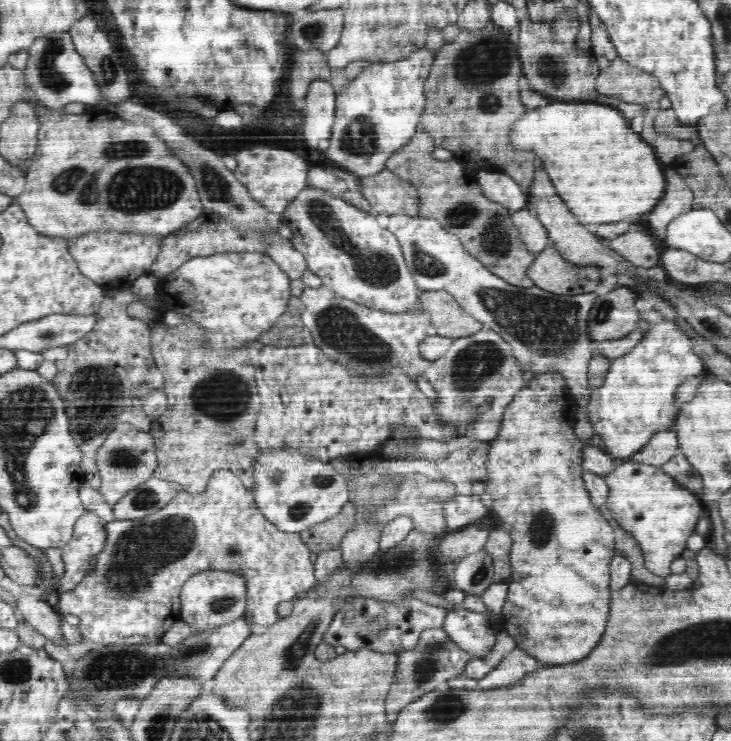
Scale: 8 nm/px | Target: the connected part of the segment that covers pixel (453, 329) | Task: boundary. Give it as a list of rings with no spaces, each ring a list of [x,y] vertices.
[[[421,291],[419,294],[422,310],[431,318],[437,335],[451,339],[472,336],[485,327],[458,304],[446,291]]]

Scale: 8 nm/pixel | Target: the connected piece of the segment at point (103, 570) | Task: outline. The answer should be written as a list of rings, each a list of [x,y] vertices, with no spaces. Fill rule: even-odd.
[[[216,469],[207,482],[207,487],[197,495],[184,490],[178,494],[164,508],[154,514],[134,520],[114,520],[106,524],[106,547],[96,560],[96,567],[92,572],[85,576],[81,584],[71,592],[59,594],[56,612],[60,615],[70,614],[76,616],[81,622],[78,626],[84,640],[92,643],[94,646],[106,646],[108,642],[114,644],[118,638],[130,636],[130,640],[138,640],[142,643],[160,643],[160,638],[170,630],[177,622],[181,621],[181,590],[186,581],[197,572],[206,569],[224,569],[224,571],[241,572],[247,582],[247,610],[244,616],[251,622],[252,632],[262,634],[267,628],[278,622],[278,605],[283,601],[290,601],[298,592],[304,592],[304,589],[312,588],[316,584],[315,564],[310,561],[310,549],[304,543],[299,532],[282,531],[272,524],[261,512],[255,503],[255,496],[252,491],[246,489],[242,479],[236,476],[236,473],[230,469]]]

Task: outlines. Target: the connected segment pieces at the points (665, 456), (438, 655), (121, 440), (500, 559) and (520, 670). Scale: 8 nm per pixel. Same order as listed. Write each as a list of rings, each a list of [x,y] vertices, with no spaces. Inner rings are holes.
[[[670,427],[654,433],[650,440],[632,456],[632,460],[661,467],[680,451],[678,435]]]
[[[430,628],[419,634],[414,648],[406,649],[398,655],[395,679],[391,684],[385,700],[385,711],[390,725],[394,724],[397,714],[402,707],[410,701],[424,696],[438,688],[445,688],[450,679],[461,676],[466,664],[473,660],[470,652],[462,649],[456,642],[450,639],[450,635],[440,628]]]
[[[123,421],[107,434],[101,447],[95,452],[95,464],[101,476],[99,491],[106,502],[115,505],[127,492],[154,477],[158,466],[154,436],[146,429],[136,428],[132,422]]]
[[[507,527],[491,529],[483,549],[492,557],[492,563],[494,563],[494,583],[501,583],[504,578],[510,578],[510,574],[512,574],[510,546],[512,546],[512,535]]]
[[[516,647],[498,666],[494,667],[484,678],[480,679],[481,689],[490,691],[494,688],[512,687],[522,683],[527,675],[532,672],[550,667],[545,662],[535,660],[533,656],[525,653],[525,650]]]

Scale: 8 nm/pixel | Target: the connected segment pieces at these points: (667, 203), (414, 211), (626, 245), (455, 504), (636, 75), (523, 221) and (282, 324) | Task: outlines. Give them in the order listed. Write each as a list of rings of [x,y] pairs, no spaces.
[[[666,168],[665,180],[664,198],[648,216],[648,224],[652,230],[666,230],[677,216],[693,208],[693,192],[686,180],[670,168]]]
[[[390,170],[381,171],[372,178],[362,178],[362,182],[362,196],[366,197],[377,216],[418,216],[419,200],[414,186],[398,179]]]
[[[626,232],[614,240],[610,240],[610,249],[618,250],[626,261],[641,271],[659,265],[660,250],[656,248],[654,238],[644,232]]]
[[[458,493],[451,499],[446,499],[443,504],[445,521],[452,532],[466,525],[477,523],[488,512],[478,495],[462,495]]]
[[[620,57],[611,61],[607,68],[601,68],[600,74],[596,76],[596,92],[598,94],[606,94],[606,96],[614,96],[616,100],[624,101],[628,104],[652,104],[666,96],[665,92],[659,88],[659,83],[654,75],[644,72],[642,69],[633,67]]]
[[[532,206],[513,211],[511,217],[512,223],[518,228],[523,244],[535,255],[552,244],[549,241],[548,233],[546,233],[546,227],[542,225]]]
[[[291,296],[286,312],[257,340],[262,344],[274,346],[298,346],[313,342],[310,330],[301,321],[303,302],[299,297]]]

